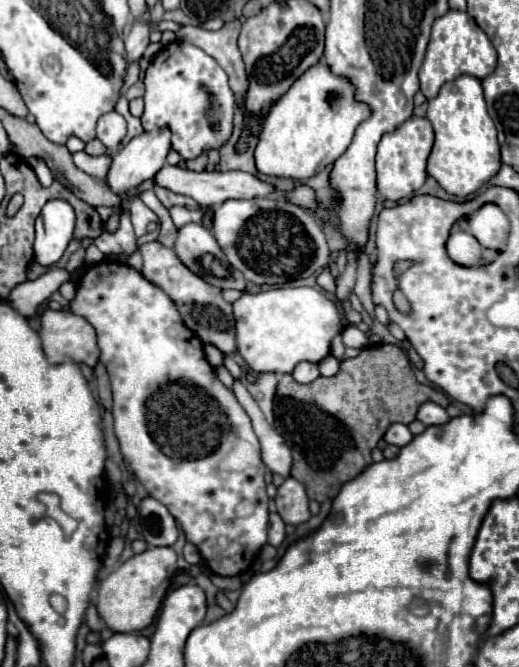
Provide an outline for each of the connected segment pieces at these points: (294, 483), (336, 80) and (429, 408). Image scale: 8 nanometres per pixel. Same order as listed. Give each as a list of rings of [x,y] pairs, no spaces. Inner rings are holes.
[[[286,478],[284,484],[278,488],[276,494],[276,508],[278,514],[282,516],[282,520],[286,524],[300,524],[306,522],[310,518],[310,510],[308,510],[308,496],[304,486],[296,480],[296,478]]]
[[[320,60],[314,66],[310,66],[300,78],[296,78],[294,84],[286,90],[286,94],[280,96],[270,108],[270,114],[264,122],[262,134],[258,136],[258,146],[254,152],[256,168],[258,172],[270,174],[270,176],[284,176],[284,178],[294,178],[294,180],[312,178],[314,174],[324,170],[328,164],[332,164],[346,152],[346,148],[352,142],[354,130],[370,114],[372,110],[368,108],[368,104],[356,100],[356,86],[352,84],[352,80],[346,76],[332,74],[328,64]]]
[[[424,402],[416,414],[416,418],[424,424],[424,426],[436,426],[442,422],[448,422],[448,414],[440,404],[434,402]]]

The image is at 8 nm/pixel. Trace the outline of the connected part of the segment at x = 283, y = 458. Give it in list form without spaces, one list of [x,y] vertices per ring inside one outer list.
[[[234,380],[232,392],[234,392],[234,396],[238,398],[238,402],[242,404],[242,408],[246,410],[246,414],[252,420],[254,432],[256,432],[256,436],[260,440],[260,446],[262,446],[264,464],[272,472],[276,472],[276,474],[286,478],[290,474],[290,468],[292,468],[290,448],[286,446],[286,442],[282,442],[282,436],[266,422],[262,410],[258,408],[258,404],[254,402],[254,398],[250,396],[250,392],[246,390],[246,386],[240,380]]]

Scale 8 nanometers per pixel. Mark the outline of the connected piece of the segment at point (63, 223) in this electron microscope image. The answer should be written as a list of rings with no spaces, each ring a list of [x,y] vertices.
[[[50,200],[36,218],[34,260],[42,266],[54,266],[72,240],[76,224],[74,208],[66,200]]]

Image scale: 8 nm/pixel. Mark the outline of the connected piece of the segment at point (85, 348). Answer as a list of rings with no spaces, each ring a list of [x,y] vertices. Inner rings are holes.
[[[48,308],[42,314],[40,338],[44,344],[44,354],[52,364],[74,360],[96,366],[98,362],[100,350],[96,344],[94,326],[86,318],[76,316],[70,310]]]

